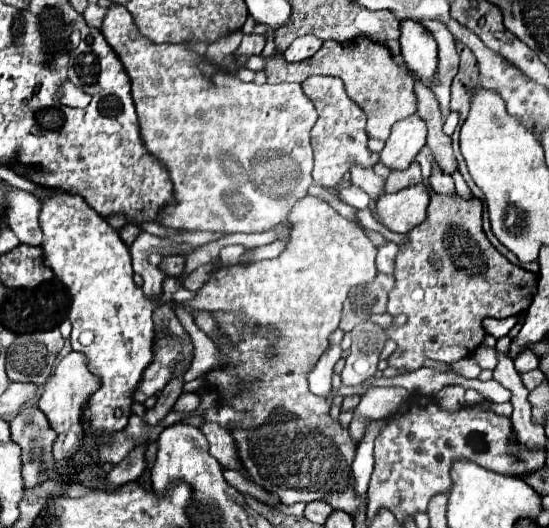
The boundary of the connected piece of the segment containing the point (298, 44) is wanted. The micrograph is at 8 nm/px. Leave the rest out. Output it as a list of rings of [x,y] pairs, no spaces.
[[[305,35],[305,37],[295,39],[283,55],[285,55],[285,59],[287,59],[289,63],[303,61],[303,59],[307,59],[307,57],[315,55],[315,53],[317,53],[317,49],[319,49],[321,45],[323,45],[323,41],[321,41],[321,39],[317,39],[315,35]]]

